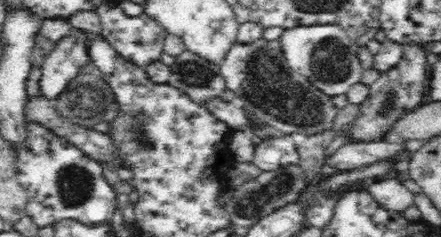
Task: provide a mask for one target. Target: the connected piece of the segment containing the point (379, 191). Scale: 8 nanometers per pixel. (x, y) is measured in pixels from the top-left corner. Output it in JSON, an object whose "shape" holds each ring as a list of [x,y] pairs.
{"shape":[[[399,178],[376,182],[368,192],[381,208],[402,213],[414,205],[414,193],[406,189]]]}

